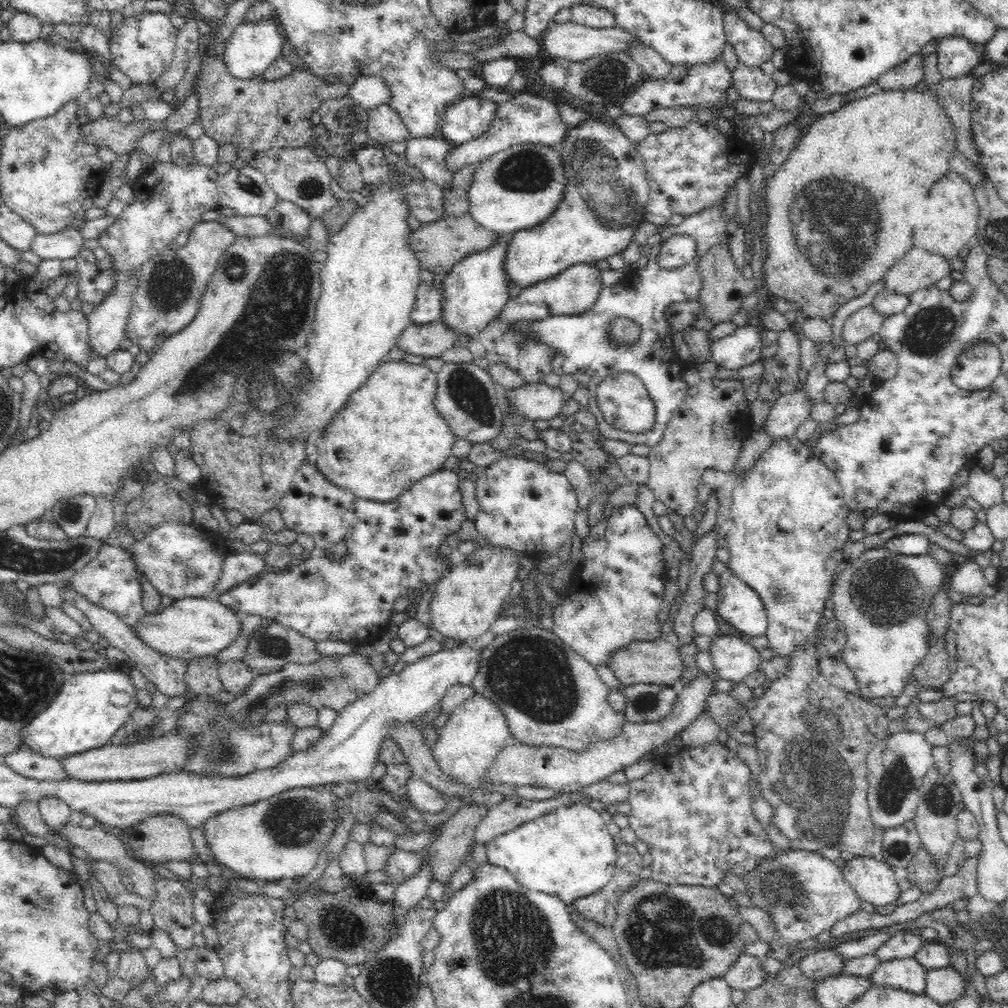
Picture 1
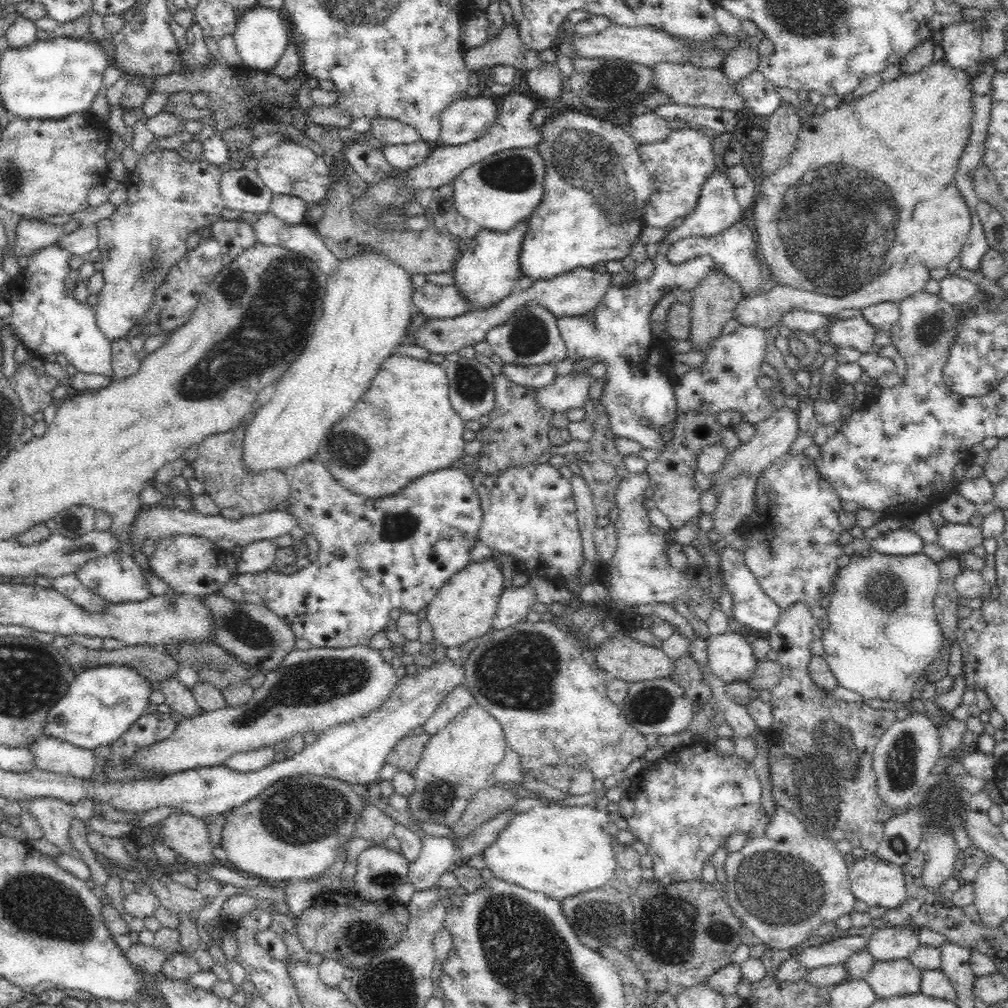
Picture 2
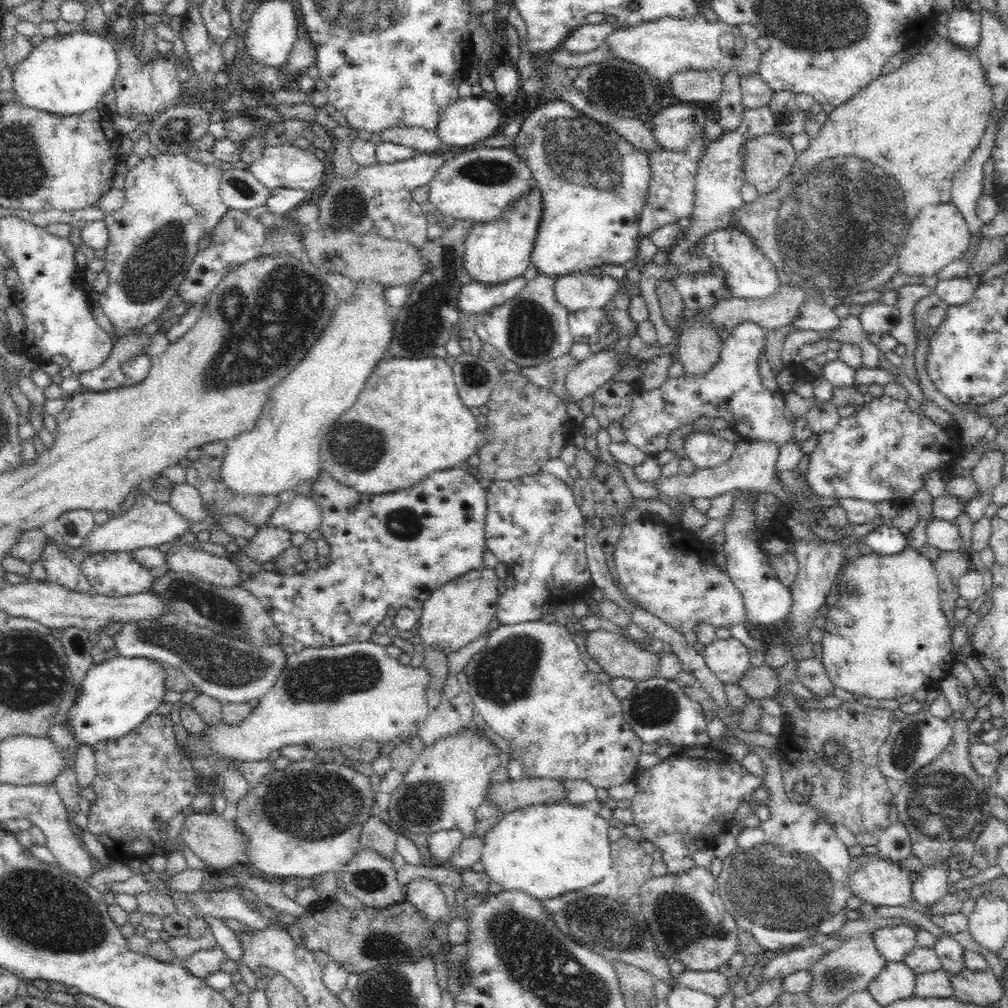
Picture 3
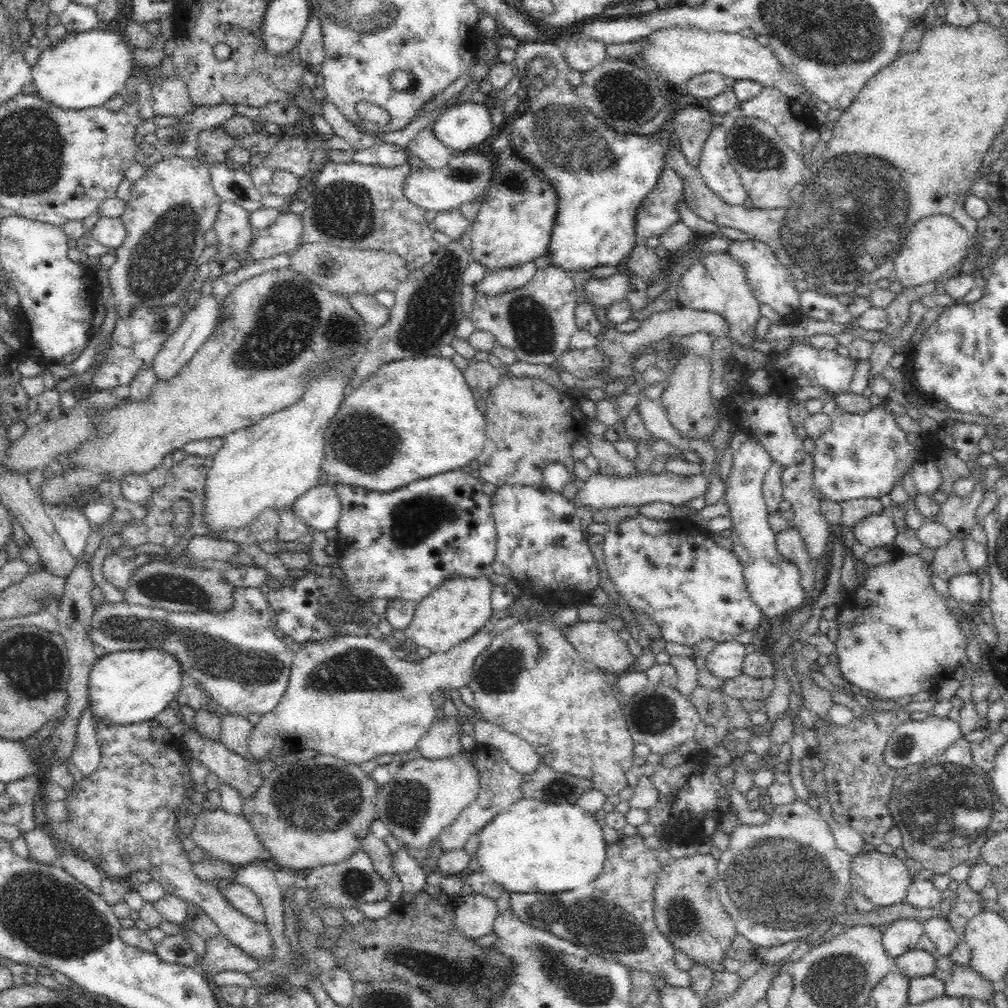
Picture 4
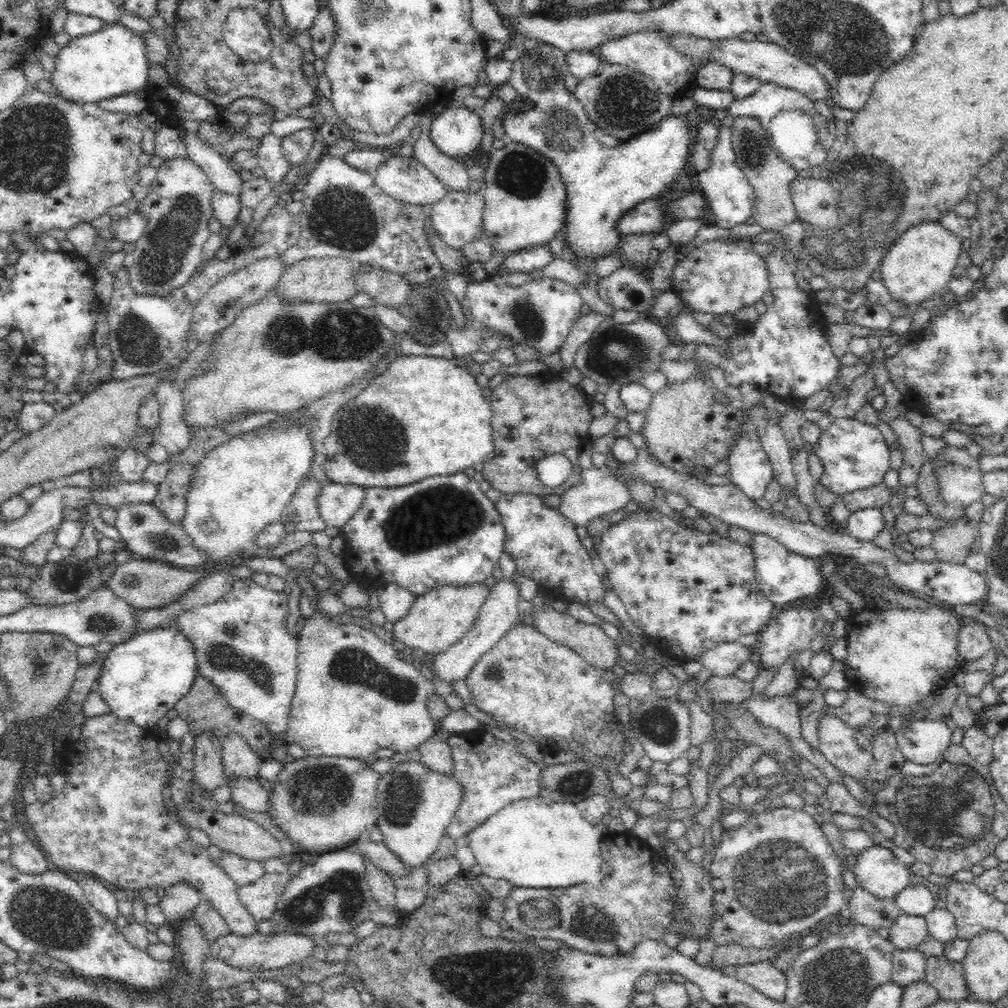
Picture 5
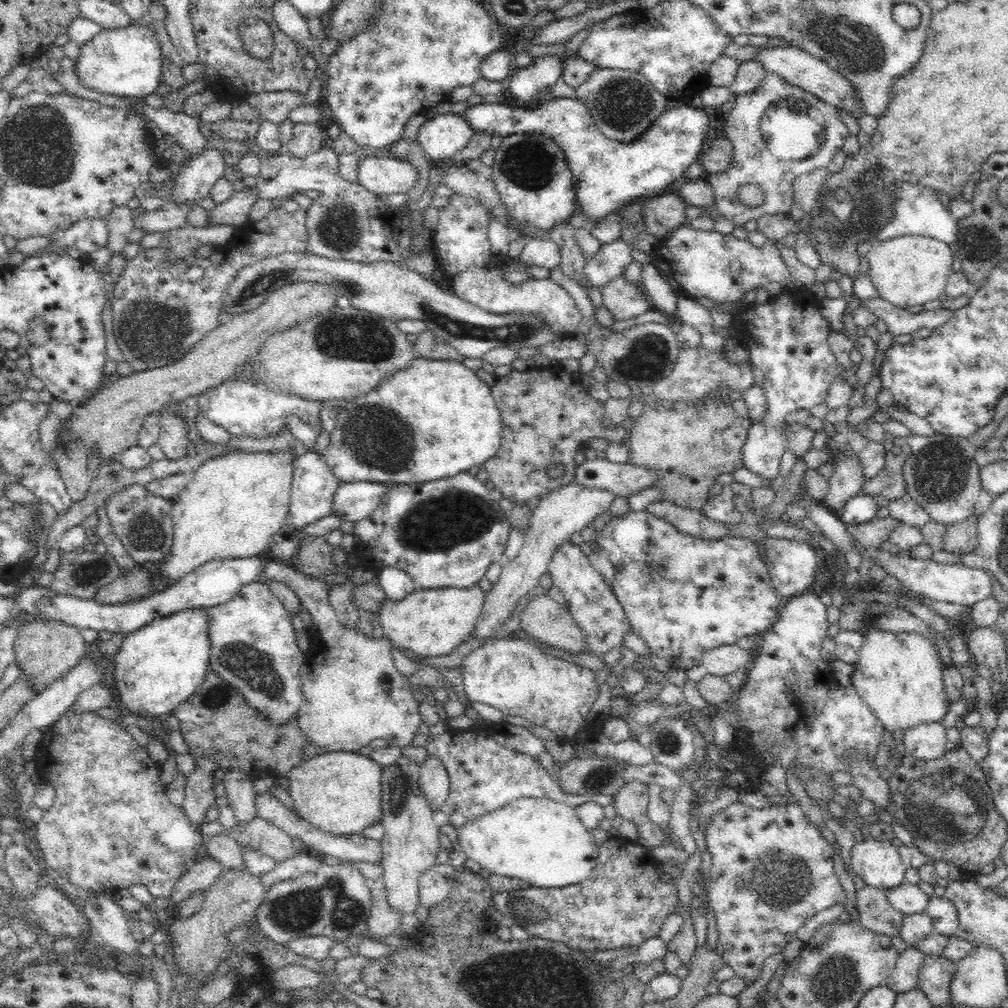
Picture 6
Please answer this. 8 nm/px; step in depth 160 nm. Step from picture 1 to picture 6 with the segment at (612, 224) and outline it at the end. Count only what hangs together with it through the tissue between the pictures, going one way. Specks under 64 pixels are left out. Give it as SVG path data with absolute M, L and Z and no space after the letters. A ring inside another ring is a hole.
M541 56L534 57L534 62L527 68L513 68L511 76L507 80L507 95L517 99L522 99L524 102L533 102L538 98L548 94L552 86L557 82L563 72L564 57L559 56ZM552 98L548 99L536 110L512 108L502 100L492 100L486 103L470 106L464 112L463 118L475 132L486 132L491 136L502 136L526 133L542 133L556 141L564 151L566 161L573 174L574 190L579 210L588 217L588 223L603 220L608 214L616 213L620 208L629 204L634 198L641 200L662 194L668 184L682 178L690 164L697 162L702 154L704 141L709 131L710 118L704 108L700 109L686 102L683 106L668 108L660 114L654 123L642 132L636 139L629 142L612 141L599 132L593 117L586 104L578 98Z

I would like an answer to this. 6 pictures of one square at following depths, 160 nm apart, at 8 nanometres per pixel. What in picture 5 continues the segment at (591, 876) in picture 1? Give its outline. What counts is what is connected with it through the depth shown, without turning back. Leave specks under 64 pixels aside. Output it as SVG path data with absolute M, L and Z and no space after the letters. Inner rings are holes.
M540 795L534 798L518 799L498 809L482 824L472 829L463 842L472 849L482 872L494 880L509 880L514 887L531 889L566 888L589 882L591 878L599 874L602 864L602 836L596 829L596 825L588 822L574 803L556 802Z

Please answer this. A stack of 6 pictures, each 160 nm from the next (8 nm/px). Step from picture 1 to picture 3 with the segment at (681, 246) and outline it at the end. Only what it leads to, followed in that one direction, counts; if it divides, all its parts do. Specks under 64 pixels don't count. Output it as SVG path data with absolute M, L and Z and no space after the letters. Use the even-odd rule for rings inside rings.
M738 228L718 229L703 237L699 246L706 258L725 270L730 296L764 300L777 295L781 284L776 265L768 260L764 252L756 246L754 239L744 231Z

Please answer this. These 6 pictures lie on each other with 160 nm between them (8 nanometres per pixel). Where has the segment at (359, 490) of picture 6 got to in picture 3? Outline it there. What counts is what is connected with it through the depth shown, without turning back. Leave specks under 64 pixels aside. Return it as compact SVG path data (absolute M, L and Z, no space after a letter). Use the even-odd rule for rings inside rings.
M292 494L282 499L269 518L269 526L310 533L319 530L322 517L321 504L311 494Z

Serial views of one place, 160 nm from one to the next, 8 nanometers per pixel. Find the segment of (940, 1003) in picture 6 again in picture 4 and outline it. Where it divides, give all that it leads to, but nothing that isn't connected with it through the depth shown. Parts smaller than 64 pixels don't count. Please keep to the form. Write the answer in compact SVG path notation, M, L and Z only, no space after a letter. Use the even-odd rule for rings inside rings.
M934 955L934 977L944 983L944 992L951 997L970 997L988 1001L997 990L982 979L970 965L953 963L948 956Z

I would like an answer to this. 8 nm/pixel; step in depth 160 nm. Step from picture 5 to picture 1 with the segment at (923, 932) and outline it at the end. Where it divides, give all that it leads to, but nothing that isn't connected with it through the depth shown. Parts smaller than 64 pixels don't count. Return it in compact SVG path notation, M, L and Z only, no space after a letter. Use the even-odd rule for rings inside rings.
M901 930L894 932L888 940L884 940L884 944L880 948L876 948L874 955L880 962L912 957L924 943L923 938L917 932Z

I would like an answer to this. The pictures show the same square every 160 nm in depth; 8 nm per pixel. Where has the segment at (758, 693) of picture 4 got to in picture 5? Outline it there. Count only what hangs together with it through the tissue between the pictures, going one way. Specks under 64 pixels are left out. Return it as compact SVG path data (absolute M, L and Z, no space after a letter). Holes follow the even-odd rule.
M712 675L705 685L708 697L714 703L740 703L747 699L752 699L753 684L740 680L734 675L716 676Z

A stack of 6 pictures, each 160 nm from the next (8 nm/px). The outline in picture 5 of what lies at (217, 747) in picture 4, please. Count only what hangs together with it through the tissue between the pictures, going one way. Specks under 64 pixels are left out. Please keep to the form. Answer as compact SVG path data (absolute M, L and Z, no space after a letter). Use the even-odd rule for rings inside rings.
M257 777L232 779L228 786L230 786L232 800L238 802L242 808L260 814L269 813L271 793L260 785Z

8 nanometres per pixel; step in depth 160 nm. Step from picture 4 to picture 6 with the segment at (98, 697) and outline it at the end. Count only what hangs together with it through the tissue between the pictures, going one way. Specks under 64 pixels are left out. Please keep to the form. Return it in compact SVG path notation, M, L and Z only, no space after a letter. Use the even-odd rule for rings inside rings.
M184 609L169 616L159 617L150 624L128 634L118 653L115 654L114 675L115 689L118 692L118 704L121 709L130 710L137 716L160 716L162 719L174 711L180 704L191 698L204 682L209 671L210 615L208 609Z

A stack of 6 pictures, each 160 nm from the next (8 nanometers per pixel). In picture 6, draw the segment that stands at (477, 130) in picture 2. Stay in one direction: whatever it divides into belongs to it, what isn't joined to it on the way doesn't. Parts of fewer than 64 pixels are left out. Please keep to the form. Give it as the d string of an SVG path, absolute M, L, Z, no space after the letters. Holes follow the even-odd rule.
M437 114L427 118L418 128L416 141L429 162L440 162L454 157L474 135L474 130L463 116Z

